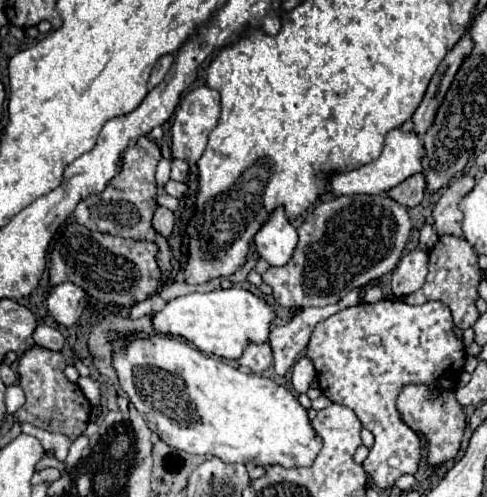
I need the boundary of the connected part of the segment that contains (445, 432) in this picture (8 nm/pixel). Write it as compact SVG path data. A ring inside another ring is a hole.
M408 385L398 397L398 411L416 433L428 439L428 463L432 467L440 465L446 459L452 459L458 453L466 427L466 417L452 391L432 391L426 385Z

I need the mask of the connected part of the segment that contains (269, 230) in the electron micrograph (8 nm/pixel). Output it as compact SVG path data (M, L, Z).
M276 207L272 215L262 223L260 231L254 235L256 251L270 265L286 265L298 243L298 233L284 213L284 207Z

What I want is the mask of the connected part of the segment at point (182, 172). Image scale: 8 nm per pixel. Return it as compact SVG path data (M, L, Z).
M172 159L172 179L174 181L186 181L190 173L190 165L180 159Z

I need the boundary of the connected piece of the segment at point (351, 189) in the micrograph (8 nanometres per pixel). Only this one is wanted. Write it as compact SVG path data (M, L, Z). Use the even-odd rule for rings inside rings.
M392 129L386 135L386 143L384 149L380 153L380 157L372 163L366 163L362 167L350 169L346 171L336 171L332 175L328 175L326 179L326 187L328 191L332 191L334 197L340 195L378 195L384 191L390 191L392 187L400 185L402 181L406 181L410 175L420 173L420 159L424 157L424 145L420 143L420 137L414 131L402 131L402 129Z

